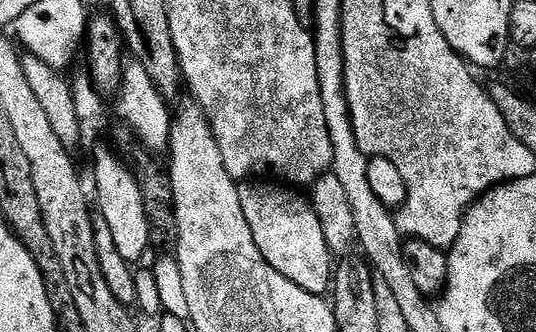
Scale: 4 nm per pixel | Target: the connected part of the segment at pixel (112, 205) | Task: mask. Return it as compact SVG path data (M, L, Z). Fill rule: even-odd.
M99 147L94 156L95 188L97 190L98 215L106 222L117 252L129 264L135 264L145 252L150 249L151 233L148 230L148 221L144 214L144 201L141 200L140 186L135 180L130 167L122 159L105 147Z

